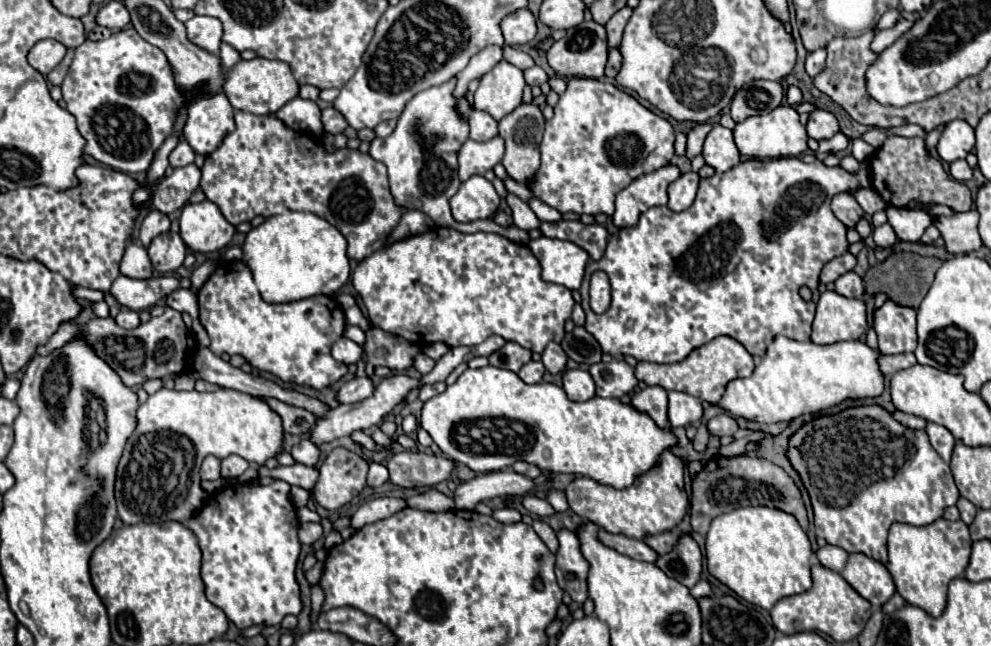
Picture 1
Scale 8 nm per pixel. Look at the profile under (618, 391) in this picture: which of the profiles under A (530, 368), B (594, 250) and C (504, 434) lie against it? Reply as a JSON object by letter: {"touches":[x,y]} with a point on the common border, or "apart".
{"A":"apart","B":"apart","C":{"touches":[608,397]}}

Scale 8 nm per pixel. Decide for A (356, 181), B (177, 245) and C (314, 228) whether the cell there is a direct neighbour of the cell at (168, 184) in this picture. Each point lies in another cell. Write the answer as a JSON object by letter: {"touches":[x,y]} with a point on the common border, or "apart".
{"A":{"touches":[200,177]},"B":"apart","C":"apart"}

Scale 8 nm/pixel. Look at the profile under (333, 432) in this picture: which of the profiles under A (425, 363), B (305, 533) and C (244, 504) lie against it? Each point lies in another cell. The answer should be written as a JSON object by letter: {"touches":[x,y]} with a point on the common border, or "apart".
{"A":{"touches":[431,370]},"B":"apart","C":"apart"}

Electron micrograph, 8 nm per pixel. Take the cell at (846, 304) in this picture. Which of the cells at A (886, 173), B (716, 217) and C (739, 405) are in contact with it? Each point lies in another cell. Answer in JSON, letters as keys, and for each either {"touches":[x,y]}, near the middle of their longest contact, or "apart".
{"A":"apart","B":{"touches":[814,316]},"C":{"touches":[833,342]}}

